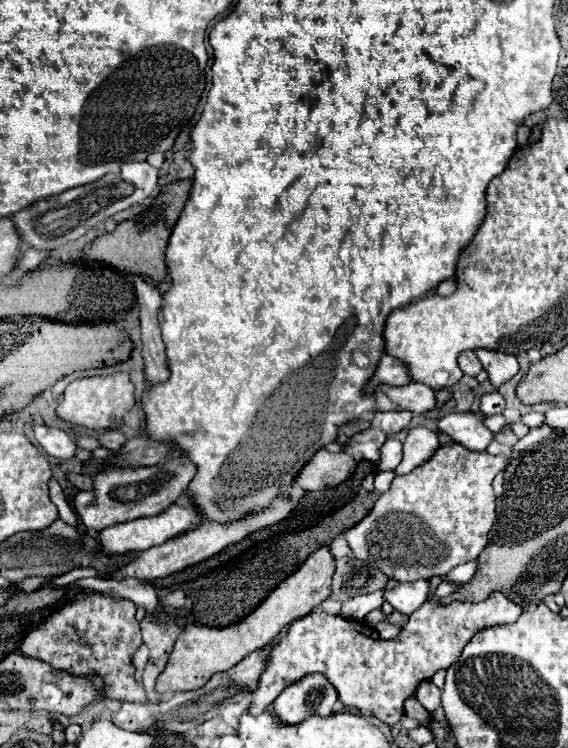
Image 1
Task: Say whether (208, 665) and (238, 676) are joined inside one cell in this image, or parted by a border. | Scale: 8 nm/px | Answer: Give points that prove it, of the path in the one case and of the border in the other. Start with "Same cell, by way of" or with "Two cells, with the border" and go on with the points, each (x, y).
Two cells, with the border (161, 697), (169, 696), (176, 692), (202, 688), (214, 674), (226, 672), (226, 670), (233, 668), (238, 662), (241, 662), (248, 654), (259, 651)

